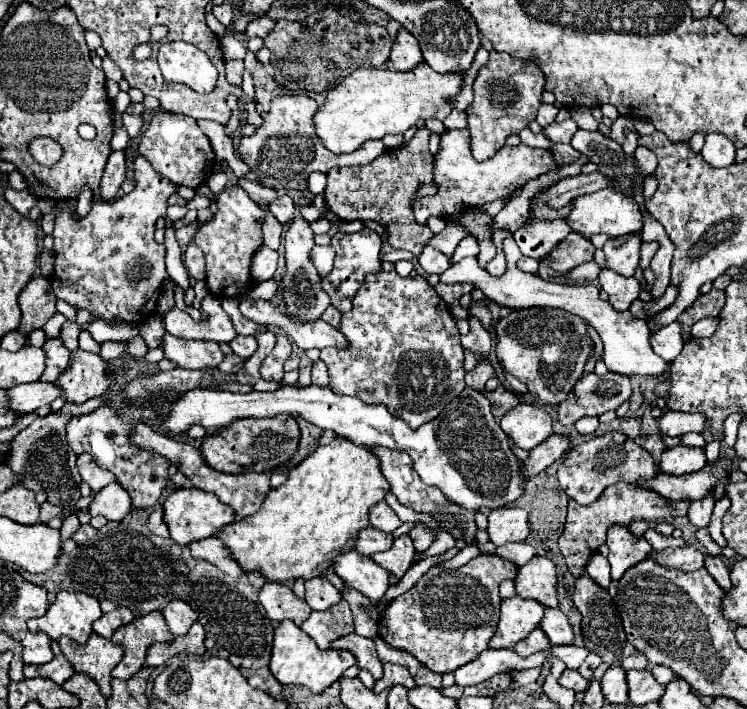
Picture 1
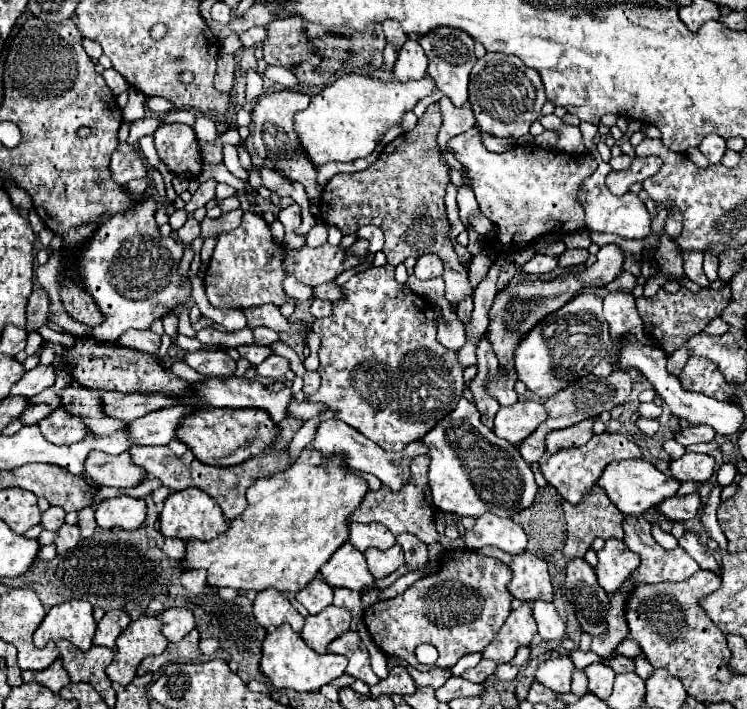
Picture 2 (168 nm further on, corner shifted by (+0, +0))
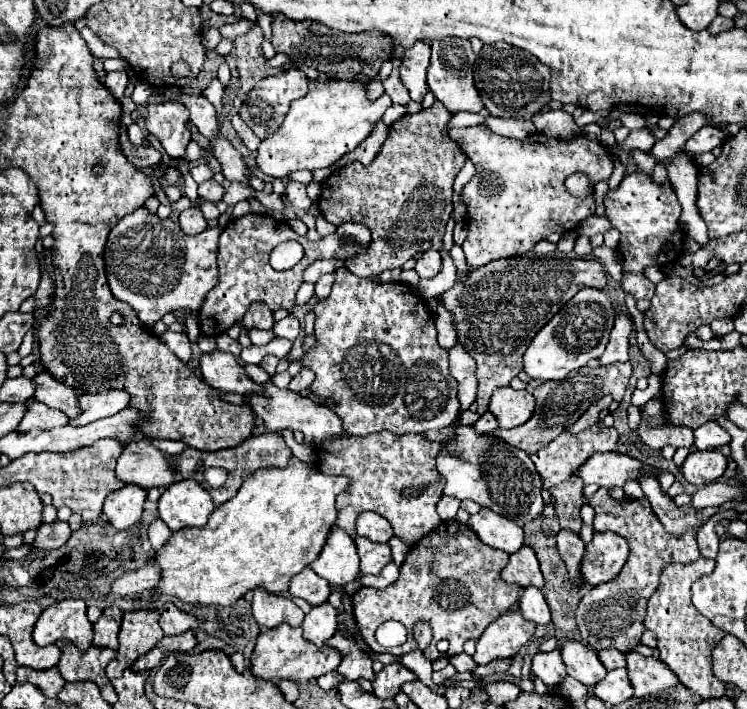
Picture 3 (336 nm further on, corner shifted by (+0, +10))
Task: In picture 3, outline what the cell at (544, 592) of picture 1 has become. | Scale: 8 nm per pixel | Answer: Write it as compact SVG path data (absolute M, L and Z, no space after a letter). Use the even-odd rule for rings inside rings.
M521 546L517 552L511 554L509 564L501 570L501 578L507 584L517 584L521 588L527 588L527 586L543 588L545 584L537 554L529 546Z

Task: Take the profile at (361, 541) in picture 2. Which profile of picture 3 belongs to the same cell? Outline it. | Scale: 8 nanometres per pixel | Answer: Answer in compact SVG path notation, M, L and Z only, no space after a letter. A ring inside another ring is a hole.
M361 512L361 516L357 518L357 536L365 536L375 542L389 542L393 528L383 516L375 512Z

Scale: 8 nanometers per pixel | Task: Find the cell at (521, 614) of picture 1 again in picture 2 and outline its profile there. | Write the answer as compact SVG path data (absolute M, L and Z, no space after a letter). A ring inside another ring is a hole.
M523 602L521 608L511 610L501 630L495 634L493 642L483 650L483 658L497 664L509 662L521 646L529 646L537 634L537 624L531 618L531 604Z

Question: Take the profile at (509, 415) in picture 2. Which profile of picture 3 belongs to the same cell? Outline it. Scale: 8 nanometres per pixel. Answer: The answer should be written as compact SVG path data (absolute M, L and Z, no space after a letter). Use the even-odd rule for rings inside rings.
M499 388L493 392L489 410L495 414L499 428L515 428L525 424L535 412L535 396L527 390Z

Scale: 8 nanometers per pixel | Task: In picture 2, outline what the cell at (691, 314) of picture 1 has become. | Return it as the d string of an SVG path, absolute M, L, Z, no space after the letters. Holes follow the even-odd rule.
M729 284L721 286L719 290L707 290L707 288L703 288L703 290L699 290L697 294L695 294L695 292L689 292L687 288L681 288L677 294L669 294L669 292L665 292L665 290L659 290L653 298L637 298L637 300L635 300L637 310L639 310L639 316L643 318L643 322L645 322L645 326L647 326L647 332L659 342L661 350L663 350L667 356L669 356L671 352L679 350L691 336L703 332L703 328L705 328L713 318L719 318L719 316L723 314L723 310L727 308L729 302L731 302L731 286L729 286Z

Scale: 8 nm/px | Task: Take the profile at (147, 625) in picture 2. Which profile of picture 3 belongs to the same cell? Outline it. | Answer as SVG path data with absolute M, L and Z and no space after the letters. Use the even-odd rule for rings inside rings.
M133 610L125 612L123 624L119 630L119 650L115 660L107 664L107 676L119 678L123 670L131 668L131 664L141 656L155 648L161 638L163 630L159 626L159 612L155 610Z

